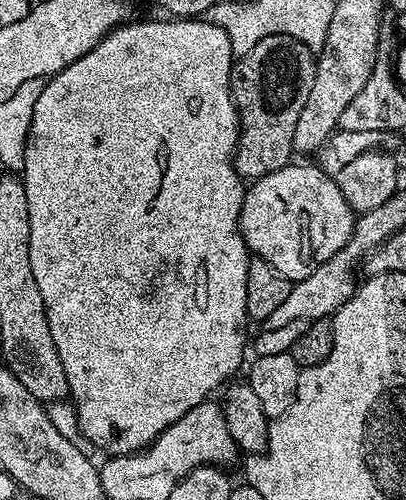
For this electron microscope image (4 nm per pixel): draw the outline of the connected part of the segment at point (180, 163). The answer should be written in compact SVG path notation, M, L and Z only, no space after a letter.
M208 19L164 20L133 22L130 20L128 23L122 23L109 32L96 47L91 51L87 51L87 55L80 57L75 63L71 63L66 69L56 73L54 77L48 78L42 84L41 94L35 103L33 114L31 115L29 134L25 137L23 184L25 186L25 194L27 195L27 211L29 212L31 275L35 275L35 283L39 283L39 295L43 295L51 339L55 339L55 351L59 351L59 363L63 363L63 371L67 375L67 387L69 388L71 405L73 401L74 407L77 408L75 416L80 436L82 438L85 436L95 448L102 449L105 455L115 457L141 452L163 431L167 431L167 427L171 427L171 423L183 419L183 415L187 415L187 411L191 411L191 407L210 400L214 396L213 392L217 388L220 390L234 376L232 373L240 367L241 356L244 355L245 349L247 353L247 337L245 341L245 321L247 322L249 317L249 312L247 311L247 267L251 260L251 254L241 234L241 204L245 198L246 186L243 184L243 178L239 176L237 169L233 165L233 151L237 147L237 135L239 132L237 106L233 103L233 94L231 92L231 74L235 54L231 47L231 39L227 39L227 31L223 31Z

